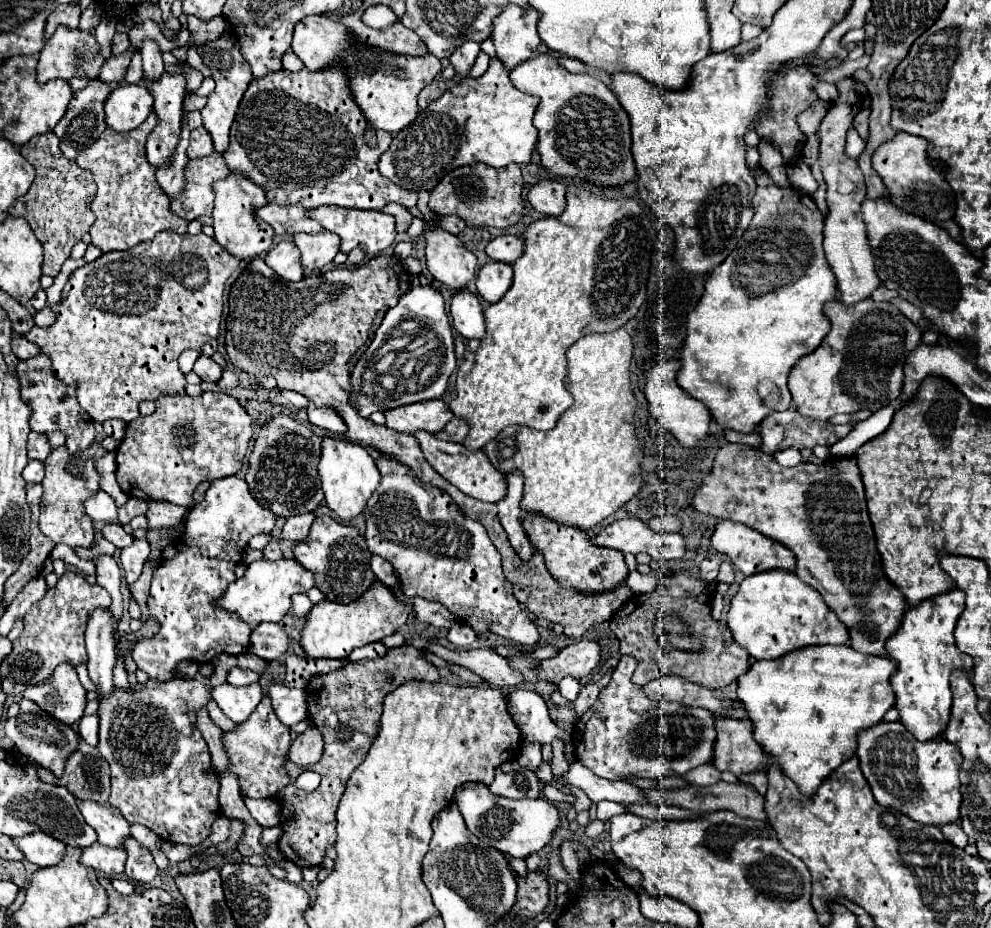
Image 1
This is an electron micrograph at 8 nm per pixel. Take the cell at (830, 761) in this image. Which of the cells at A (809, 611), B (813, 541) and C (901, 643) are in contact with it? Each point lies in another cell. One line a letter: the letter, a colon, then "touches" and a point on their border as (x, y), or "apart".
A: touches (799, 648)
B: touches (863, 652)
C: touches (889, 678)

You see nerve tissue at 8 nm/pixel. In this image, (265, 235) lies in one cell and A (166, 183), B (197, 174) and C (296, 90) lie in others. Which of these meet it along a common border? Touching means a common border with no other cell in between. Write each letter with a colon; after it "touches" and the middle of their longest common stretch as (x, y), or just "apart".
A: apart
B: touches (214, 191)
C: touches (253, 183)

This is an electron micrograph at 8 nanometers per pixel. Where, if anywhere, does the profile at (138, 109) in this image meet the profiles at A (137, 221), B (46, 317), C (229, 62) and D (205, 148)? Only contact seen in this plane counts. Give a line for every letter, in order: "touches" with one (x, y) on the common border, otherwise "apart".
A: touches (130, 129)
B: apart
C: apart
D: apart

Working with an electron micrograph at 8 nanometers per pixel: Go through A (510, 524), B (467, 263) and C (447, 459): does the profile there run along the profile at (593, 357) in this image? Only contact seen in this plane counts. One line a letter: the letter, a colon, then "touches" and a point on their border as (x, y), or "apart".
A: touches (523, 486)
B: apart
C: touches (492, 463)

